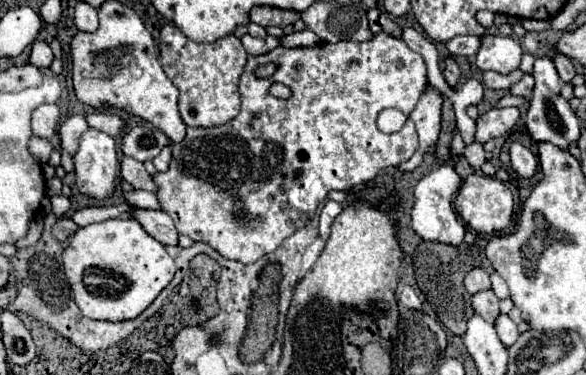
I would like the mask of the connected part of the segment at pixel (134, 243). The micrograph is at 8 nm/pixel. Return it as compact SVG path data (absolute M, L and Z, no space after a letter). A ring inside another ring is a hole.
M107 219L77 229L71 245L63 251L63 269L73 289L77 307L85 317L95 321L129 321L139 317L171 283L175 275L175 261L167 255L165 247L141 227L137 219Z

